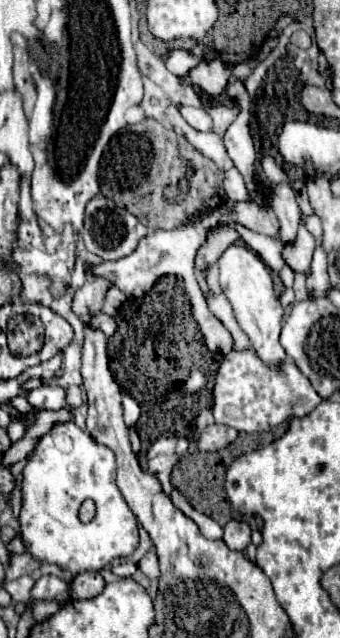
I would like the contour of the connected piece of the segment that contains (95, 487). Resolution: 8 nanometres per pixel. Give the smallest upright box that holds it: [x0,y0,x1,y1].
[18,423,138,575]

